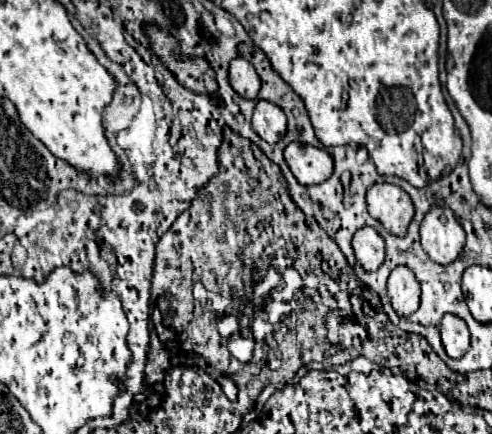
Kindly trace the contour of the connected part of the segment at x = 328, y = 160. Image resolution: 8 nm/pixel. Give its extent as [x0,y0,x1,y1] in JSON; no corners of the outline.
[284,143,334,185]

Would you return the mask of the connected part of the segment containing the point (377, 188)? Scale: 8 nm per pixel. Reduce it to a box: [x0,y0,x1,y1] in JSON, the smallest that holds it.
[366,183,414,233]

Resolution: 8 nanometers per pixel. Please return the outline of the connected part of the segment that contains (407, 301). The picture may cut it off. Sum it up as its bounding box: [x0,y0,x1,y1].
[388,265,420,317]

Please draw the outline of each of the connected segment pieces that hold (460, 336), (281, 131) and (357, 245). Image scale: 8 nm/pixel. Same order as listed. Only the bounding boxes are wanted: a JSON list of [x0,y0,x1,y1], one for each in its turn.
[[440,313,470,359],[252,99,286,143],[352,227,386,271]]

